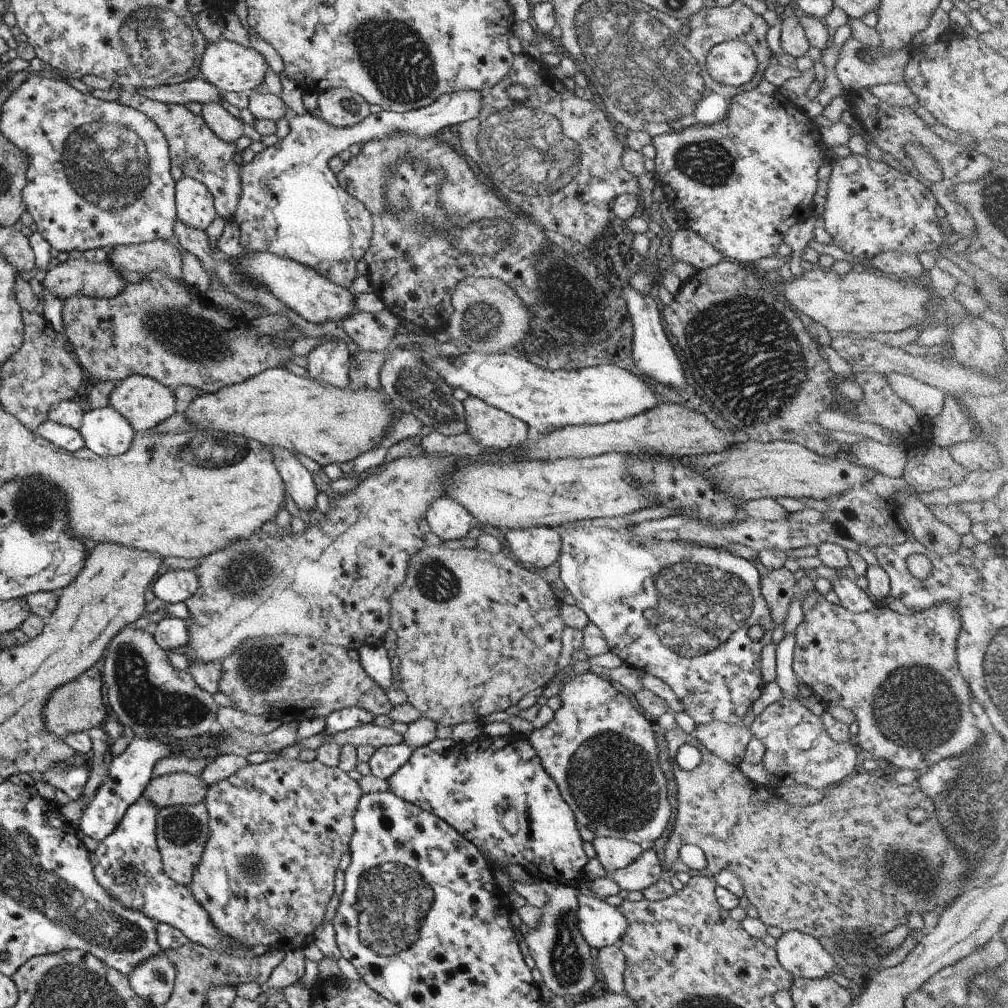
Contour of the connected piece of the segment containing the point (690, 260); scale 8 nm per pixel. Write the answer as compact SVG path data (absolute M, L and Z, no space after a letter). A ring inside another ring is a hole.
M679 228L670 241L664 242L668 244L670 254L677 262L691 264L695 271L703 270L723 260L723 254L719 250L715 250L709 242L705 242L691 229Z

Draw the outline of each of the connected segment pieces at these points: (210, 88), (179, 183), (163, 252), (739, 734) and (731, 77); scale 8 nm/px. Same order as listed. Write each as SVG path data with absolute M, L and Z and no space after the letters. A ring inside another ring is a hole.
M191 79L171 86L157 86L157 88L140 88L136 90L141 95L145 95L149 100L171 103L181 106L188 102L198 104L221 104L222 94L216 90L215 86L209 84L205 79Z
M183 176L174 183L176 218L189 228L204 231L217 217L211 194L191 177Z
M152 239L129 246L117 245L111 249L106 258L119 272L146 274L157 270L169 278L181 279L180 252L167 240Z
M724 722L697 723L692 735L711 754L736 766L742 761L747 743L752 737L749 727Z
M720 42L708 50L705 69L715 86L741 86L755 74L757 60L753 54L745 42Z

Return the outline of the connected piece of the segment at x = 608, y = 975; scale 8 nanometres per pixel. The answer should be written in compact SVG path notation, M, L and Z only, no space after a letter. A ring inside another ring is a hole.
M618 945L600 948L597 951L597 968L603 974L603 986L607 992L623 993L622 976L625 970L625 958Z

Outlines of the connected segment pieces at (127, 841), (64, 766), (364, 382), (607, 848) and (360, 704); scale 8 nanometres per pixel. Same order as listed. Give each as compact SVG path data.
M141 794L131 806L127 807L113 832L98 842L95 850L88 852L96 882L121 906L139 910L155 923L165 923L176 928L188 941L215 950L219 954L251 958L249 955L251 948L245 948L235 940L231 940L229 936L225 936L223 932L219 932L211 924L207 912L195 902L190 889L173 882L165 874L155 842L155 816L158 810L157 806L153 806Z
M59 762L51 770L43 772L40 778L54 790L65 792L69 800L77 800L83 795L87 776L87 767L73 766L72 762Z
M359 349L351 357L353 366L348 370L349 382L346 387L349 390L361 390L361 388L379 390L378 372L383 364L382 352Z
M593 837L591 846L595 856L606 873L629 866L643 850L633 840L622 838Z
M288 634L249 638L235 648L235 653L223 658L217 692L227 696L234 704L232 708L250 715L277 716L282 723L325 718L331 712L346 708L362 708L374 716L389 714L391 704L382 690L365 672L359 661L347 656L347 648L319 643L309 637Z

